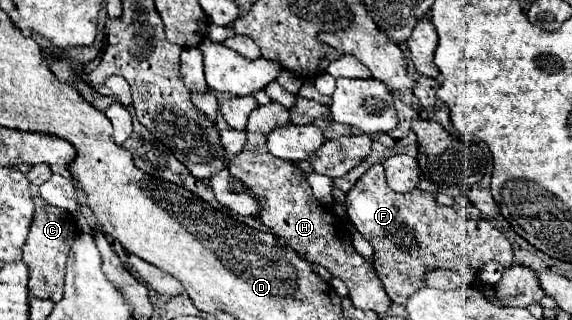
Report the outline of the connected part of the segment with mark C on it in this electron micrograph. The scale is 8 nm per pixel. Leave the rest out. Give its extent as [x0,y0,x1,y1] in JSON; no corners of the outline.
[22,197,78,303]

